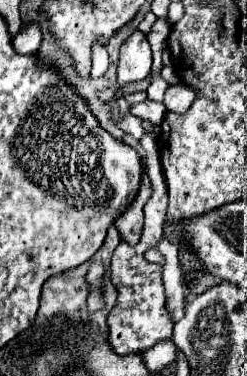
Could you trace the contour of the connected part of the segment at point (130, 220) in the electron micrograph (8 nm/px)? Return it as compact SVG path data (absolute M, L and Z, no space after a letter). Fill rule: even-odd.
M143 175L143 185L141 191L137 193L137 199L131 203L129 211L125 211L125 215L121 215L115 221L117 231L121 233L121 239L129 245L139 243L141 239L141 231L143 231L143 205L149 199L149 177Z

